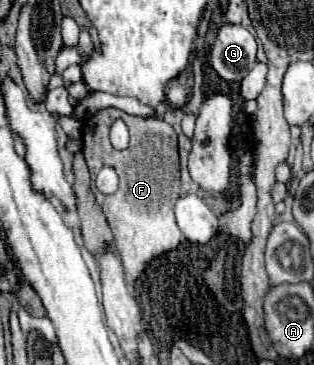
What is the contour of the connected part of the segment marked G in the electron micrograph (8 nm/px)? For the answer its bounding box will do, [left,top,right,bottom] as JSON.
[211,24,257,82]

